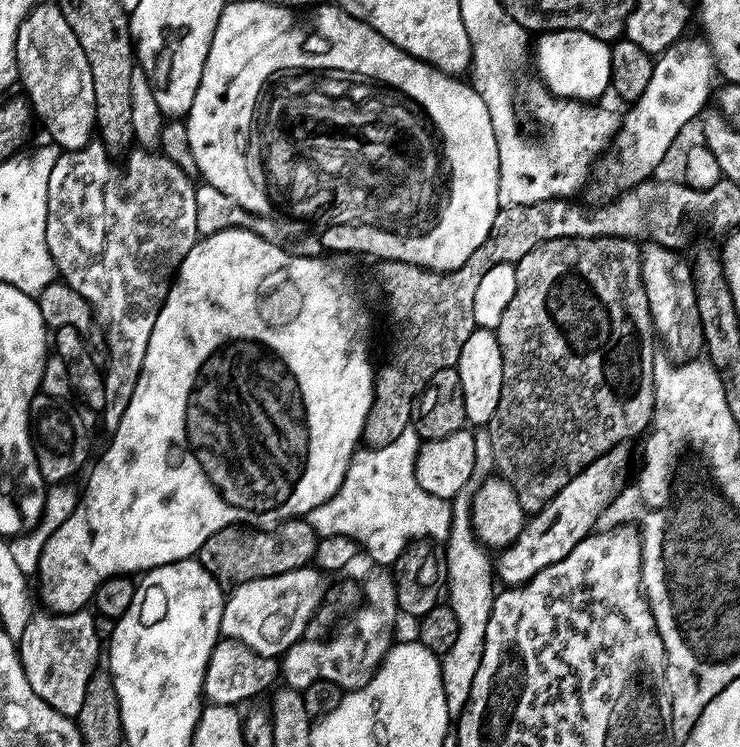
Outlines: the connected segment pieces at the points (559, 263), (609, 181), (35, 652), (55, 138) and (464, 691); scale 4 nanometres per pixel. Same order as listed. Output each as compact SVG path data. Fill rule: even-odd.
M599 236L598 238L558 238L557 240L543 240L539 246L534 250L530 250L530 254L526 254L520 260L517 260L516 265L516 289L514 290L514 298L510 298L510 306L506 306L506 314L502 314L502 322L495 328L495 334L500 343L502 350L502 398L498 398L498 410L494 410L494 418L486 426L488 437L490 438L490 446L492 447L492 459L495 467L498 469L499 475L507 480L508 485L516 491L516 497L520 499L520 504L526 510L537 510L543 507L544 504L550 502L552 498L575 475L577 475L584 467L590 466L592 462L610 452L612 448L621 447L631 436L636 436L647 433L649 431L653 408L655 406L655 398L653 396L652 386L652 364L654 357L654 350L652 350L652 336L654 340L654 327L652 325L652 315L648 309L648 299L646 298L646 290L642 282L642 270L640 269L640 261L642 259L642 248L635 240L628 240L625 236Z
M683 36L680 39L676 40L674 43L671 44L664 52L661 52L657 55L657 58L653 61L652 65L652 72L650 76L649 85L646 86L646 89L642 92L642 96L637 100L633 101L629 108L630 110L626 110L623 113L623 119L621 128L619 128L618 133L615 135L614 139L614 148L607 149L605 152L602 153L601 156L598 157L595 167L594 167L594 184L596 182L598 188L598 192L603 199L616 199L622 193L636 188L637 185L642 183L644 180L651 179L655 173L654 170L663 162L664 158L667 156L670 148L673 146L676 136L683 130L684 126L692 121L695 117L696 119L705 111L707 107L706 102L712 92L712 84L714 82L714 76L717 77L718 74L718 65L714 58L714 53L710 47L710 44L703 38L690 38L690 36Z
M88 610L43 615L33 615L18 640L20 665L42 702L64 716L79 717L82 701L86 699L86 686L98 670L96 663L102 660L102 640L100 644L96 633L97 617Z
M37 3L35 8L29 8L25 14L16 35L16 71L19 83L24 83L24 88L28 91L26 99L34 111L35 119L39 123L41 120L48 131L47 139L57 148L69 152L86 147L93 139L96 127L94 82L90 78L90 62L86 62L86 54L82 54L82 46L78 46L78 38L74 38L70 22L66 22L56 3Z
M462 491L450 500L452 521L448 539L443 545L442 560L446 565L446 604L452 608L458 620L458 638L454 646L447 650L440 661L442 686L446 694L446 710L449 717L458 718L470 698L470 686L474 686L474 674L482 662L486 642L486 622L490 622L492 603L496 601L494 585L494 564L472 529L472 497ZM485 552L485 553L484 553Z

